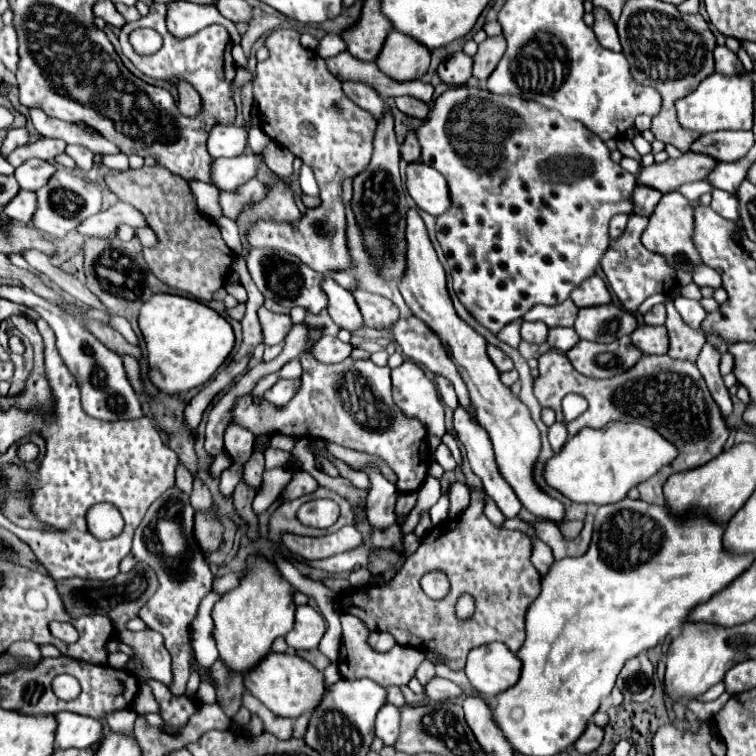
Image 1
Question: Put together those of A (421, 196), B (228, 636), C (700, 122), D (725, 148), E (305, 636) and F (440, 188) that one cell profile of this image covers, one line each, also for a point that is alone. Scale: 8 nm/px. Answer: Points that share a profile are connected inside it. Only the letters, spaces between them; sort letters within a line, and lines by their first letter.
A F
B
C
D
E

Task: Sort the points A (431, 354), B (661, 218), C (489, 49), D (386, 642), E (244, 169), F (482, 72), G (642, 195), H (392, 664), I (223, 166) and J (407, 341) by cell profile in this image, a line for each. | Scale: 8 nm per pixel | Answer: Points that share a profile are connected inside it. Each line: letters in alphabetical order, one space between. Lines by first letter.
A J
B
C F
D
E I
G
H

